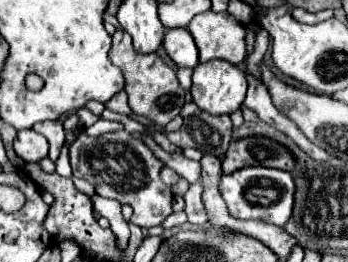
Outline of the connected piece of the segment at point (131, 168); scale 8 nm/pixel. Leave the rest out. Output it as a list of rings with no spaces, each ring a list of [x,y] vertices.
[[[80,132],[70,146],[70,164],[72,176],[94,184],[98,196],[130,204],[134,208],[132,222],[140,228],[158,226],[172,214],[172,192],[158,176],[164,164],[146,148],[142,140],[134,140],[128,132],[110,132],[98,138]]]

